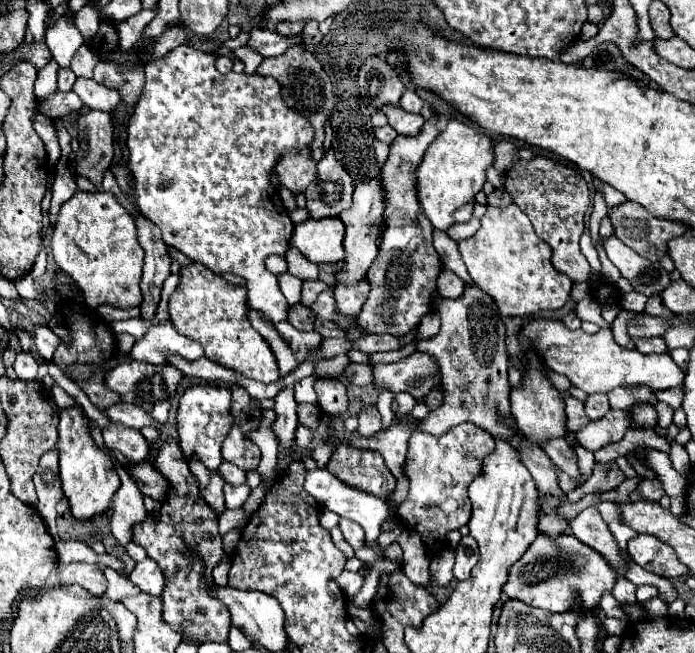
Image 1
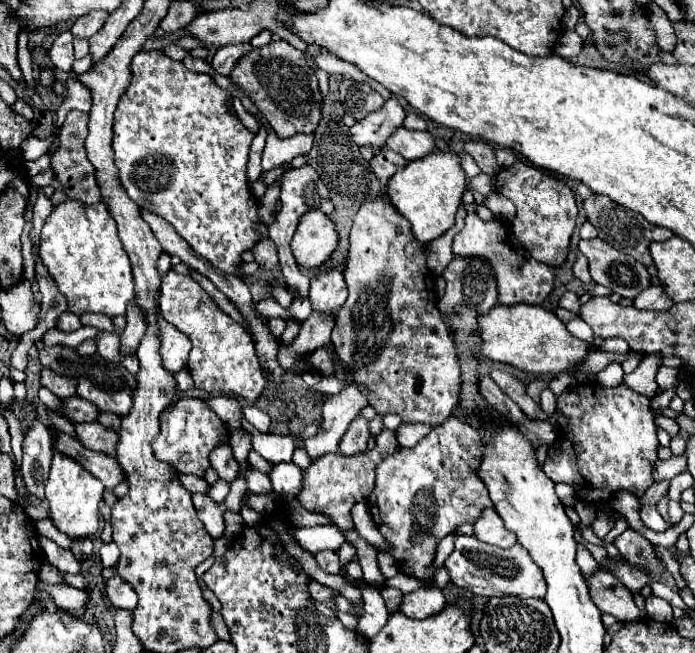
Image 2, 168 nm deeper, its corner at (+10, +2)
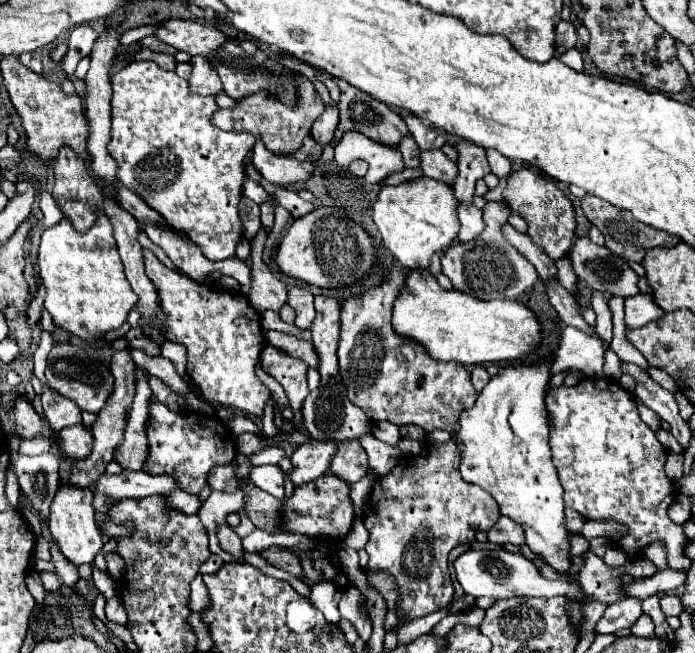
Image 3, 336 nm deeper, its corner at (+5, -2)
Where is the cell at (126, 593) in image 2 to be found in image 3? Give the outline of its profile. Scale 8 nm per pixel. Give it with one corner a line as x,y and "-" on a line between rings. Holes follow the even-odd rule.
112,597
112,599
106,601
106,617
108,617
110,621
116,621
116,623
126,625
126,621
128,621
128,611
124,609
120,597

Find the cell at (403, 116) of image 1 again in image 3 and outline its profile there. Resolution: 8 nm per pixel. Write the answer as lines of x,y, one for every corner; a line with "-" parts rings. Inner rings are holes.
440,149
432,151
420,151
420,169
426,177
454,183
454,177
458,175
458,167
454,161
450,161

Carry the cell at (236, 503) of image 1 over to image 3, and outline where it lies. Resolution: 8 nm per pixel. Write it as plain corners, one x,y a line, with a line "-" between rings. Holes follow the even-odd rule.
124,470
118,475
104,473
94,487
94,507
96,511
108,513
106,497
120,501
126,497
164,495
164,493
172,493
174,489
180,489
180,483
172,475
154,475
143,470

